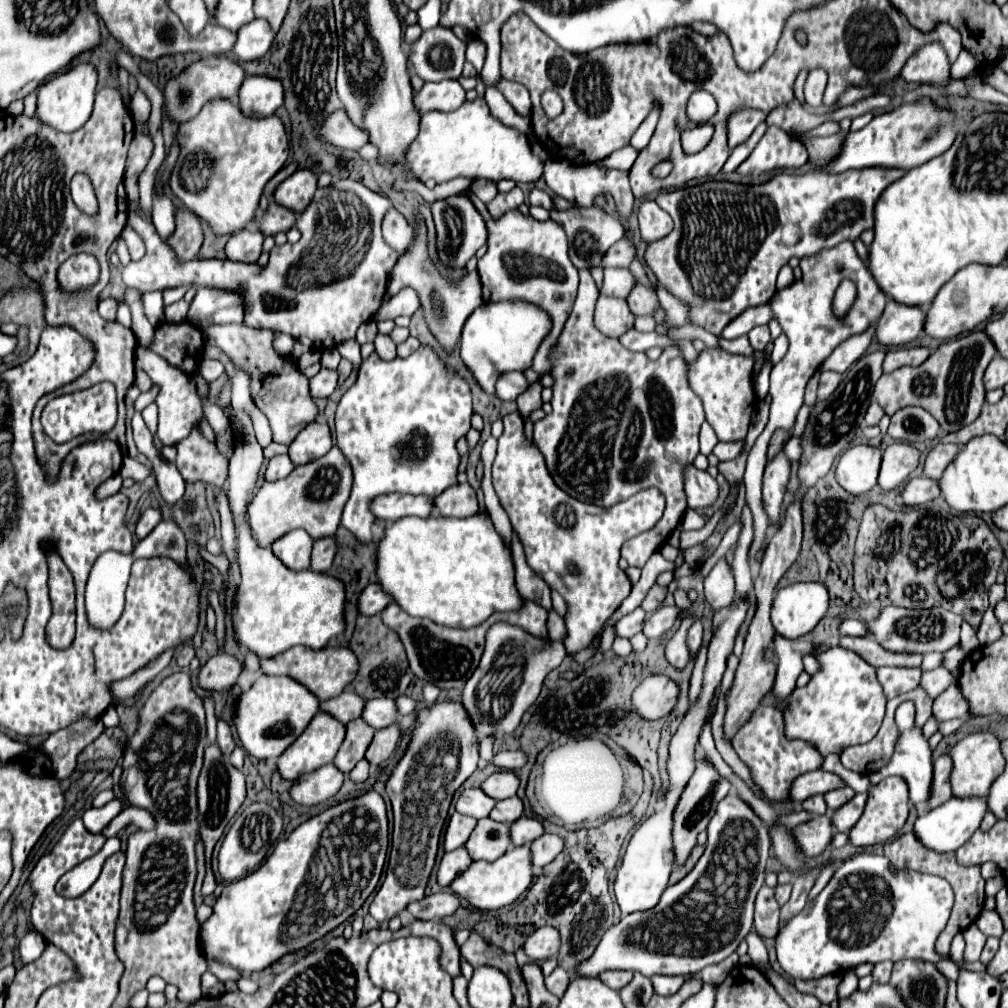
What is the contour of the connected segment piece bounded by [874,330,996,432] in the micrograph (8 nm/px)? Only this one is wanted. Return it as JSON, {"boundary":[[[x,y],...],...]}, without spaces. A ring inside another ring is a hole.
{"boundary":[[[972,330],[950,342],[940,344],[924,364],[916,368],[904,366],[890,374],[884,374],[876,382],[874,398],[888,416],[892,416],[904,406],[920,406],[938,420],[944,432],[956,432],[978,418],[986,396],[984,380],[982,380],[984,368],[988,368],[994,356],[996,356],[996,346],[988,342],[984,330]]]}

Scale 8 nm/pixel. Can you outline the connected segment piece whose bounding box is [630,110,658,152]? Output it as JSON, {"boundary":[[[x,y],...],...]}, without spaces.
{"boundary":[[[654,110],[654,112],[652,112],[652,114],[650,114],[642,124],[640,124],[640,128],[634,132],[634,136],[632,136],[632,140],[630,140],[630,146],[636,148],[638,152],[644,150],[644,148],[648,146],[650,138],[652,138],[652,134],[654,134],[656,122],[658,122],[658,112]]]}

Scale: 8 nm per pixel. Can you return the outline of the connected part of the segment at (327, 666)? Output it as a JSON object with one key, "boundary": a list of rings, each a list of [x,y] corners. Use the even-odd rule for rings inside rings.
{"boundary":[[[294,646],[280,656],[272,658],[260,658],[260,670],[262,674],[270,676],[288,676],[302,686],[306,686],[318,700],[330,700],[338,696],[354,678],[358,672],[358,660],[350,648],[322,648],[322,650],[312,650],[306,646]]]}

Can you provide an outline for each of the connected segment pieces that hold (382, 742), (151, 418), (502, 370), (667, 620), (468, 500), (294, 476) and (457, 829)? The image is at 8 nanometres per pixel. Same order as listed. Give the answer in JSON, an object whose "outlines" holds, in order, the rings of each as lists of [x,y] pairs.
{"outlines":[[[[390,724],[384,730],[376,730],[374,740],[372,740],[372,744],[370,744],[368,752],[366,752],[366,758],[372,764],[372,768],[378,768],[382,760],[388,760],[392,756],[400,736],[402,736],[400,724]]],[[[156,404],[146,406],[146,408],[142,410],[142,418],[144,418],[146,426],[150,428],[150,432],[156,434],[156,424],[158,424],[158,408],[156,408]]],[[[524,300],[492,302],[478,306],[464,324],[460,340],[460,356],[476,382],[488,396],[496,396],[496,380],[512,370],[524,372],[532,368],[534,354],[552,328],[548,312]]],[[[662,606],[646,618],[642,632],[646,634],[646,638],[660,638],[666,630],[672,628],[678,616],[680,616],[680,610],[676,606]]],[[[454,484],[452,488],[446,488],[440,496],[434,498],[434,508],[440,516],[452,516],[452,518],[468,518],[478,512],[478,500],[474,488],[466,484]]],[[[338,446],[314,462],[294,468],[294,472],[282,480],[264,482],[254,500],[248,504],[248,524],[254,540],[262,548],[268,548],[274,540],[296,528],[306,530],[312,540],[336,534],[344,504],[350,496],[350,486],[352,470]]],[[[454,812],[452,818],[450,818],[450,822],[448,822],[446,834],[444,834],[444,850],[450,852],[450,850],[456,850],[456,848],[464,846],[466,840],[470,838],[474,826],[476,826],[474,818],[468,818],[464,814]]]]}

